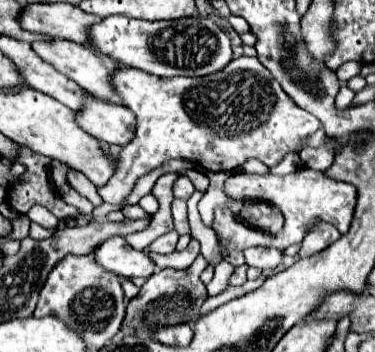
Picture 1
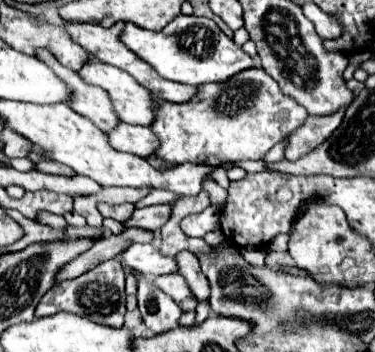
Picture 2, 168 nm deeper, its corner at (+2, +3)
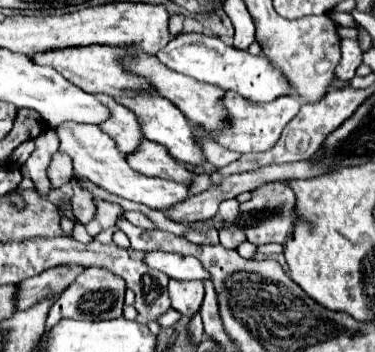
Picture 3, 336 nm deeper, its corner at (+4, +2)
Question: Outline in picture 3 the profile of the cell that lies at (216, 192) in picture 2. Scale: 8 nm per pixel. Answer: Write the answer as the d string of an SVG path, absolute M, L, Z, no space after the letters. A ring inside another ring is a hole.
M227 199L219 205L219 217L225 221L235 221L239 215L239 203L237 199Z

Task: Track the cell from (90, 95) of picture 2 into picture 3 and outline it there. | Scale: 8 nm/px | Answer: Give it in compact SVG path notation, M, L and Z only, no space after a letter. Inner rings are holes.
M95 93L95 97L109 109L109 119L105 123L99 123L99 127L117 143L121 153L135 151L135 147L139 145L139 139L143 137L135 115L109 95Z

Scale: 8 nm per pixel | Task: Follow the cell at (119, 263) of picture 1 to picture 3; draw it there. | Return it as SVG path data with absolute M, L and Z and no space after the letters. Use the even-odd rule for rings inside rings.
M149 251L149 253L143 253L143 263L179 281L209 279L209 273L203 269L203 265L195 257L183 257L175 253L163 253L163 251Z

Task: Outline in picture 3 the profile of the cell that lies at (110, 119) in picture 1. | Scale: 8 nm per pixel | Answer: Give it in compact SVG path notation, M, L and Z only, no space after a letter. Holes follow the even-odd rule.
M143 137L139 147L133 153L127 153L125 157L127 157L127 163L139 173L145 173L151 177L175 179L187 185L191 183L191 171L181 163L177 163L161 143L155 143Z

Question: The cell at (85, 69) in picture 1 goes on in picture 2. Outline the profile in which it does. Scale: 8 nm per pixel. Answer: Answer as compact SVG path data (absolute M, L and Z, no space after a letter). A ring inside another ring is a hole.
M93 60L81 68L81 78L89 84L101 86L109 92L113 106L123 122L135 126L151 126L155 96L135 82L133 76L105 62Z

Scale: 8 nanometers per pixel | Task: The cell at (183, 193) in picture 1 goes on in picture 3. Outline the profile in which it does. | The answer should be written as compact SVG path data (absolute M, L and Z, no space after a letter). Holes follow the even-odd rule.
M65 121L55 127L55 133L59 137L59 151L69 155L73 161L73 169L79 177L85 177L93 181L95 185L103 187L109 193L115 193L119 197L125 197L129 201L145 203L153 209L167 209L169 205L175 205L185 199L185 183L173 181L173 179L159 179L159 177L147 177L127 165L123 159L123 153L117 149L115 141L103 133L97 125L89 123L73 123Z

